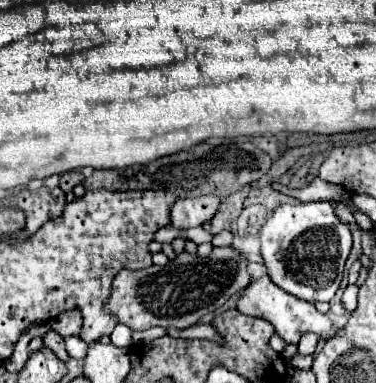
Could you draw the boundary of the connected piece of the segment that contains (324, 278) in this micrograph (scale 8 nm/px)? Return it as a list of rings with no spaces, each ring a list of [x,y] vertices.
[[[319,200],[310,203],[282,203],[266,219],[262,231],[262,259],[268,277],[286,293],[302,301],[330,301],[340,285],[346,257],[352,247],[352,235],[334,213],[332,201]]]

